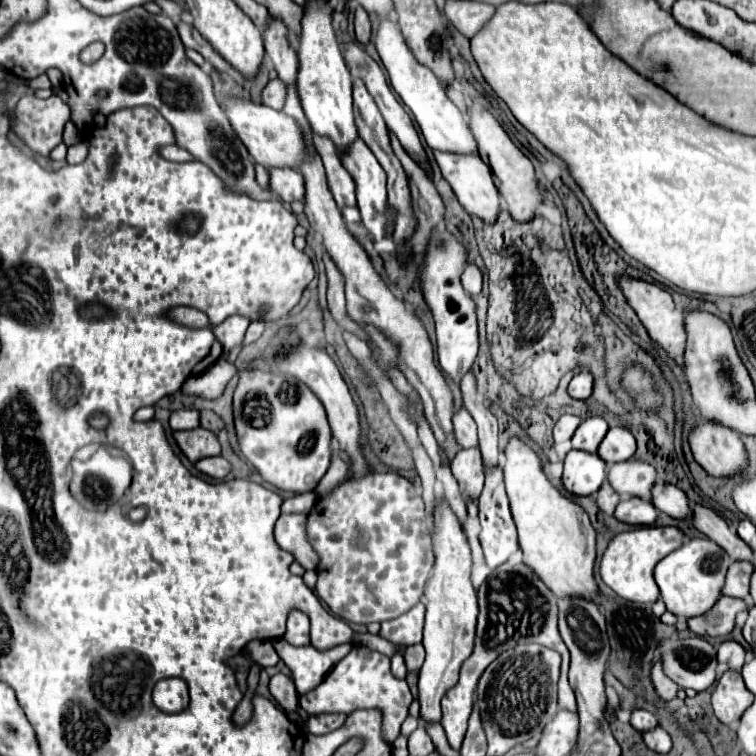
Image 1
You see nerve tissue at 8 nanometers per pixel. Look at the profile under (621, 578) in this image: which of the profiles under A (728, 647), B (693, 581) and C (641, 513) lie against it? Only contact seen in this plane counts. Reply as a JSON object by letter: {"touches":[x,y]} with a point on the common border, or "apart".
{"A":"apart","B":{"touches":[657,563]},"C":{"touches":[641,525]}}

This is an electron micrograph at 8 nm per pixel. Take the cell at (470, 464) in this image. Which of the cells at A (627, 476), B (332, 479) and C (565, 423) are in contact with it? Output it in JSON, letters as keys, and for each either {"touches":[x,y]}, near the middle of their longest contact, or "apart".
{"A":"apart","B":"apart","C":"apart"}

